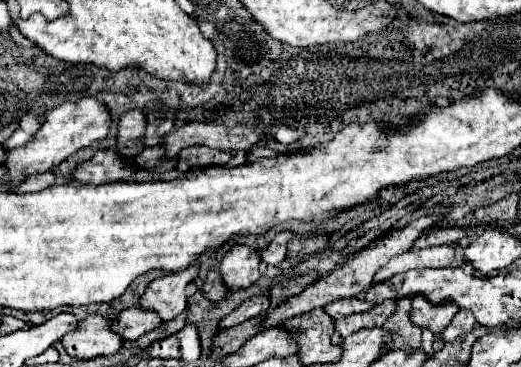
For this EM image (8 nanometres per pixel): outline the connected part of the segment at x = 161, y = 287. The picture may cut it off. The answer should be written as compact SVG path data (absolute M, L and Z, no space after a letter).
M195 265L195 269L167 273L167 275L153 279L149 283L147 291L143 293L139 305L143 309L157 311L163 321L177 317L187 305L185 287L199 275L199 271L201 271L199 265Z

